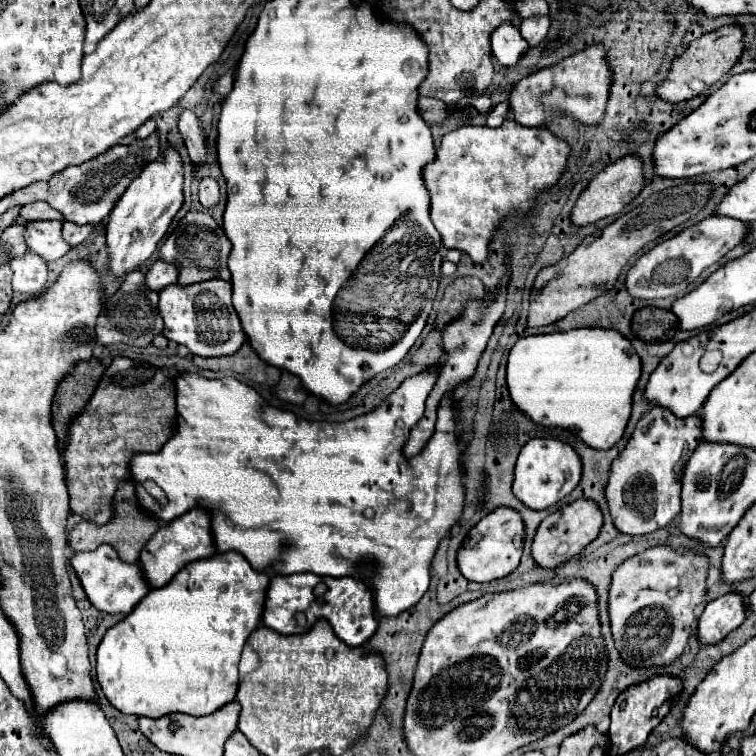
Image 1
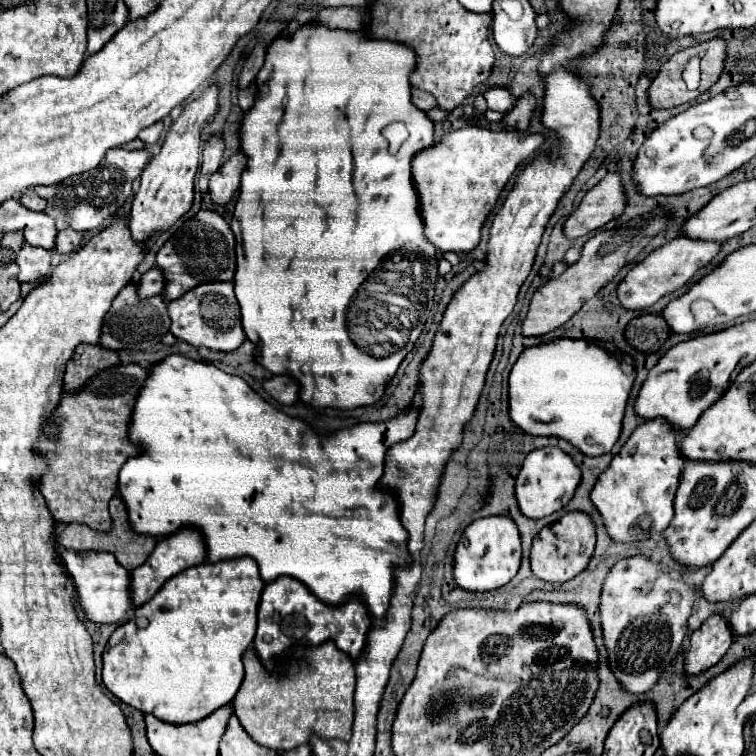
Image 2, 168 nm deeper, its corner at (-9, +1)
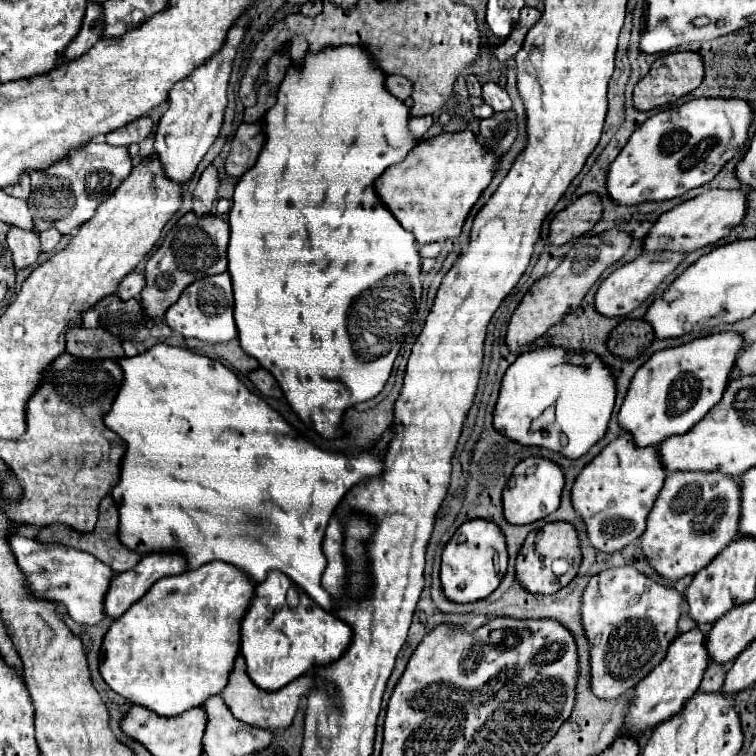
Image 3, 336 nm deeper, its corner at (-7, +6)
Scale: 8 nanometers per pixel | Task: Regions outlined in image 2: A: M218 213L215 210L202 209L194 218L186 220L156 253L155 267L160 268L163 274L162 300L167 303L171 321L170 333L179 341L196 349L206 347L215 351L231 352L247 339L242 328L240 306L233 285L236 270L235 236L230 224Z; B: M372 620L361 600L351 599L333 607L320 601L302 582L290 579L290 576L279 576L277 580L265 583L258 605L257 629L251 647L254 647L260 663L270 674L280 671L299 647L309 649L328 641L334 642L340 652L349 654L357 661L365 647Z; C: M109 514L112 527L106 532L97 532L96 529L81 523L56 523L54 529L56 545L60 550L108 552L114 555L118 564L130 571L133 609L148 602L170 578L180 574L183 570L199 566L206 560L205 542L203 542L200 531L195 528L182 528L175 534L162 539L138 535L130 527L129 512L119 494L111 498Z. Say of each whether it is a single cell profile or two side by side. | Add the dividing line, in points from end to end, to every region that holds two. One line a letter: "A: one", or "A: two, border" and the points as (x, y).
A: two, border (232, 281), (214, 280), (200, 283), (167, 303)
B: one
C: two, border (157, 539), (145, 561), (130, 571)

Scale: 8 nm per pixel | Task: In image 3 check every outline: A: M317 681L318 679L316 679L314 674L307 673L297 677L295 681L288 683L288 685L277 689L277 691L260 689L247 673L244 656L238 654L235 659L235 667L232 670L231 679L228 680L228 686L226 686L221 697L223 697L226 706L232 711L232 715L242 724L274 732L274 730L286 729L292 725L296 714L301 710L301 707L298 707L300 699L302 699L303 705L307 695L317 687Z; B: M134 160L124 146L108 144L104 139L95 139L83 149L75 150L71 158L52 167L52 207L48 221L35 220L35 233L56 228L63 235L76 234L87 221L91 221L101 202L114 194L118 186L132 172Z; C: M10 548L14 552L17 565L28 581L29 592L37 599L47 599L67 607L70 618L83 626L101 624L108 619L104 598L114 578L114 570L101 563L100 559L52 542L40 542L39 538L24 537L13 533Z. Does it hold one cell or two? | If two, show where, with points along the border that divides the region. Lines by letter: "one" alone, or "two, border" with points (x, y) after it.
A: one
B: one
C: one

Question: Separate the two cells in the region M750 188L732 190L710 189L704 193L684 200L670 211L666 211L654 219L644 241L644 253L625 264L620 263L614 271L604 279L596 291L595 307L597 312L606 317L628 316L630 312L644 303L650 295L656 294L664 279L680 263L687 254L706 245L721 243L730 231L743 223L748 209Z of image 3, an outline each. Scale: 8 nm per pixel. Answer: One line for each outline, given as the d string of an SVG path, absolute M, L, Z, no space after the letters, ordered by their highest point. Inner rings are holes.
M738 188L732 190L710 189L704 193L684 200L670 211L666 211L654 219L650 230L646 234L644 250L653 251L683 251L689 254L706 245L721 243L721 240L728 236L730 231L737 225L743 223L748 209L748 194L750 188Z
M644 251L637 259L629 261L625 264L620 263L614 271L604 279L596 291L595 307L597 312L606 317L628 316L630 312L638 308L644 303L650 295L656 294L658 288L664 279L675 269L680 263L686 259L687 254L683 251Z

